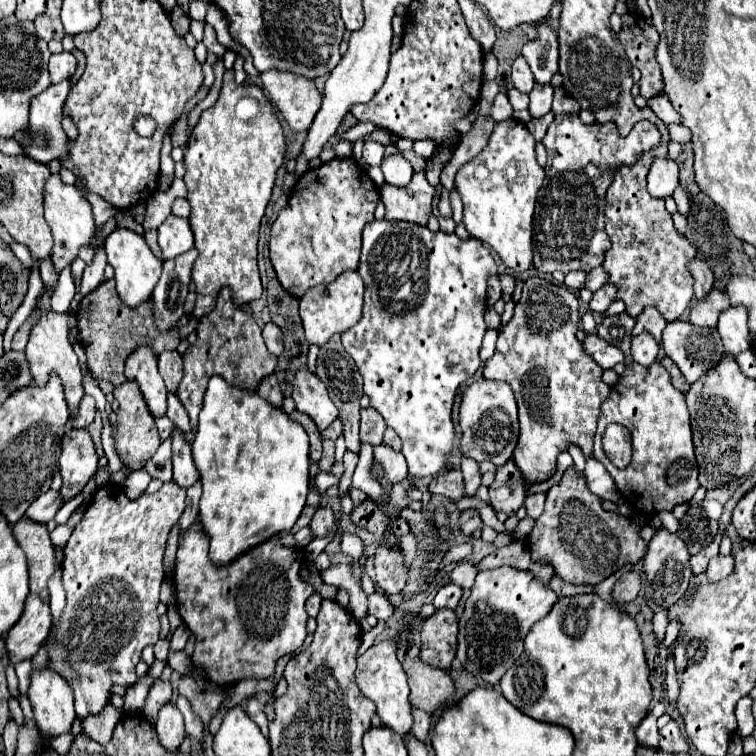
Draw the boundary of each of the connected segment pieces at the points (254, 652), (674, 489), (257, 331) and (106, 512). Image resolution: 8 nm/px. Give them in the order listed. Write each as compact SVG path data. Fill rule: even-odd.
M193 524L185 538L179 542L177 562L175 562L175 596L179 616L195 636L195 652L191 656L193 666L205 670L207 680L217 686L227 686L241 682L245 678L273 678L275 662L285 654L295 654L305 636L307 612L305 602L315 592L315 588L301 580L299 570L303 556L297 548L283 546L279 538L271 538L265 544L255 546L245 556L239 556L233 564L225 568L215 568L209 560L209 538L203 534L199 524Z
M653 362L651 368L631 364L623 370L623 374L619 374L619 380L611 388L609 398L605 404L601 404L593 456L607 468L619 494L641 514L655 514L661 510L671 512L677 504L685 504L693 498L699 488L699 472L693 450L689 410L685 404L685 394L671 384L669 372L659 362ZM611 422L625 426L631 434L633 460L623 470L615 468L605 458L601 448L603 432Z
M223 288L219 292L217 304L211 314L203 316L197 324L197 342L189 346L189 350L183 356L183 380L179 384L179 400L189 412L193 430L197 430L197 418L203 408L203 396L207 390L207 382L211 376L221 376L227 384L233 384L237 388L245 388L255 392L259 382L273 374L277 366L277 356L271 354L263 342L261 328L253 320L249 312L233 304L231 290Z
M165 482L161 486L159 492L155 494L143 494L139 496L137 500L129 500L121 490L119 486L113 486L113 484L107 484L107 486L101 486L93 498L93 502L89 504L89 508L85 510L83 518L79 520L79 524L75 526L69 542L65 544L63 552L65 552L65 558L63 558L63 588L67 592L67 604L63 608L63 614L61 614L61 620L53 626L53 632L45 644L47 648L47 656L49 656L49 668L53 668L57 674L61 674L71 690L73 690L73 696L75 696L75 712L77 716L85 718L89 714L99 714L107 702L109 702L109 696L111 696L111 688L113 686L123 686L123 688L129 688L133 684L137 684L137 674L135 674L135 666L137 662L141 660L141 652L145 646L153 646L157 640L159 640L159 616L157 616L157 602L159 602L159 588L163 584L163 558L165 558L165 548L167 548L167 538L169 538L169 532L171 528L179 522L181 514L185 510L185 490L179 488L177 484L173 482Z

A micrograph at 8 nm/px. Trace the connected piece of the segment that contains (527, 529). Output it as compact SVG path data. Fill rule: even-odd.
M528 516L522 519L514 530L512 541L521 541L523 537L527 536L532 531L534 524L535 520ZM526 520L528 520L528 525Z

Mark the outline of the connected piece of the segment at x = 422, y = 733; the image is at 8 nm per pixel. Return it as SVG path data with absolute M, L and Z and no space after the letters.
M413 708L411 714L413 714L413 728L411 728L411 734L413 734L417 740L423 742L425 736L427 736L427 732L429 732L429 728L431 728L431 714L421 712L421 710L417 710L417 708Z

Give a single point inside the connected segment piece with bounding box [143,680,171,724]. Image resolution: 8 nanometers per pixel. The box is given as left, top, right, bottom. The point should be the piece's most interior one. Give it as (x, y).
(160, 694)

